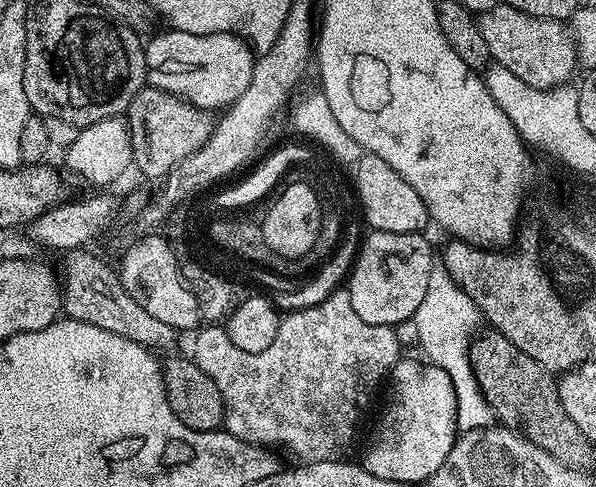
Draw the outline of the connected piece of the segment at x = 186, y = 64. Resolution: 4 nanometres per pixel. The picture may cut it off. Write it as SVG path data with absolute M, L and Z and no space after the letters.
M164 29L161 35L147 40L144 60L147 86L177 95L179 99L185 99L202 111L216 113L246 93L246 85L250 85L254 66L254 52L238 35L195 35Z

